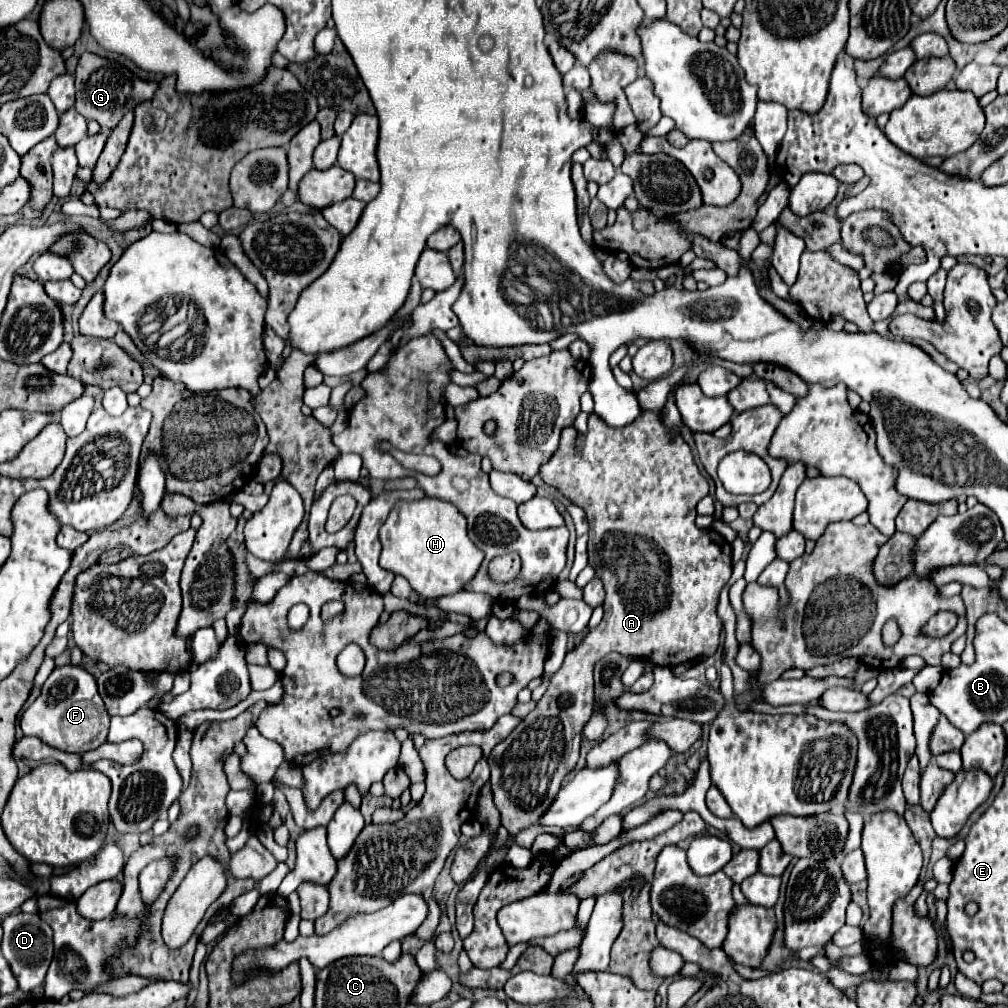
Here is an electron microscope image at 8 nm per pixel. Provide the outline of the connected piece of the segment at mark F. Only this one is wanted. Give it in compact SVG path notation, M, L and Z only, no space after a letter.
M77 665L55 667L45 681L39 697L23 711L19 721L23 735L39 737L45 745L65 753L87 753L107 741L109 715L103 699L97 693L97 683L91 673Z

